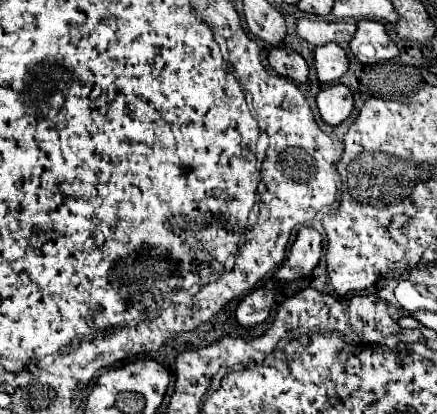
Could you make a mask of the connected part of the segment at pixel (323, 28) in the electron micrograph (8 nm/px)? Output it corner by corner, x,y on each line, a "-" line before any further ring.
304,17
298,19
296,33
316,47
334,41
346,49
348,41
352,39
352,33
356,33
356,21
322,21

